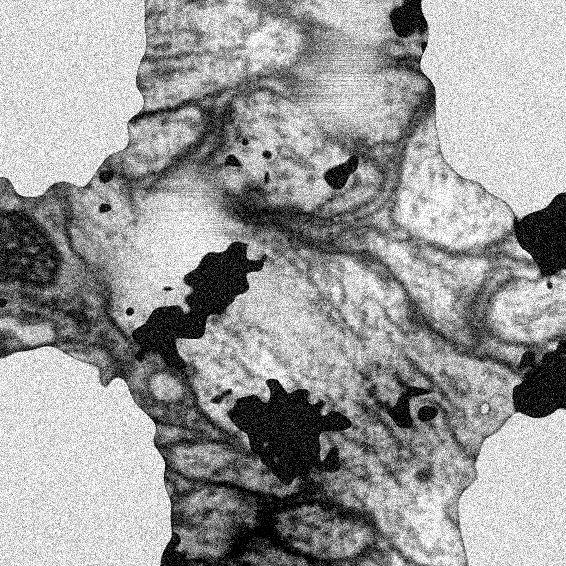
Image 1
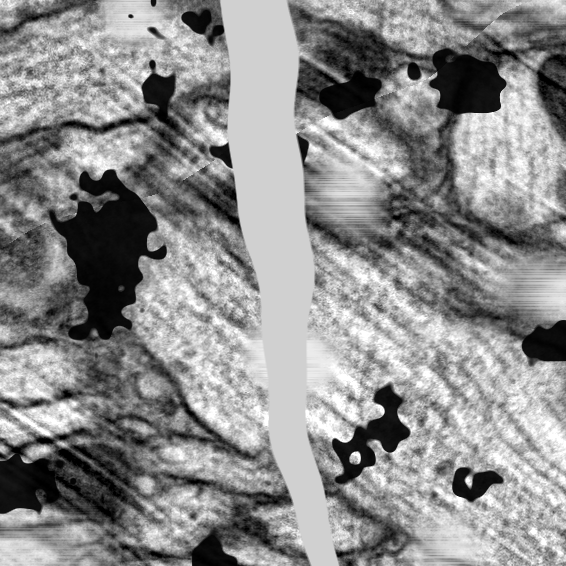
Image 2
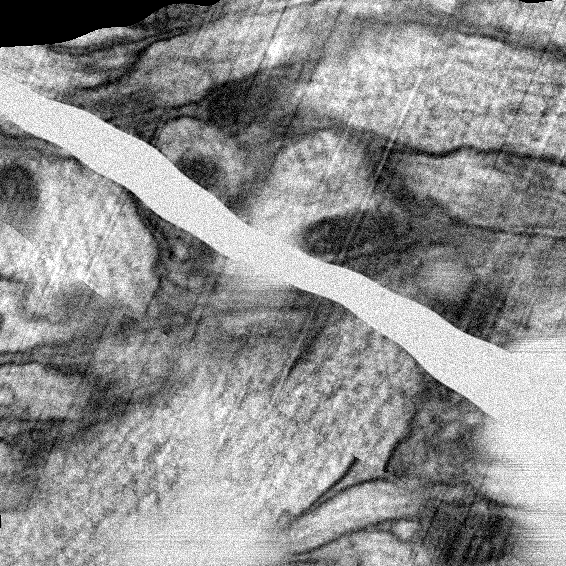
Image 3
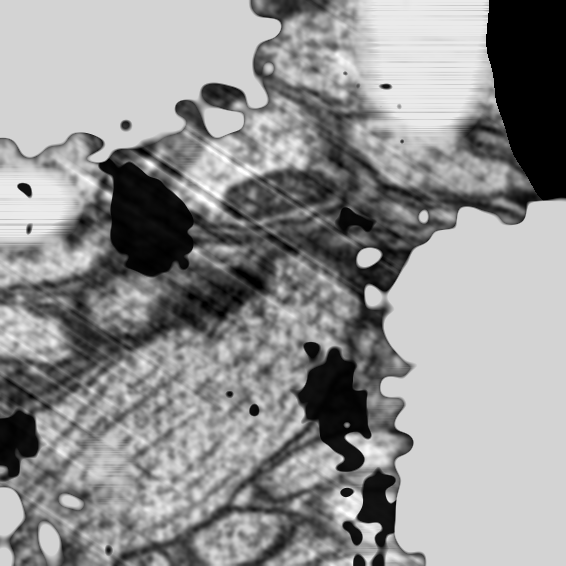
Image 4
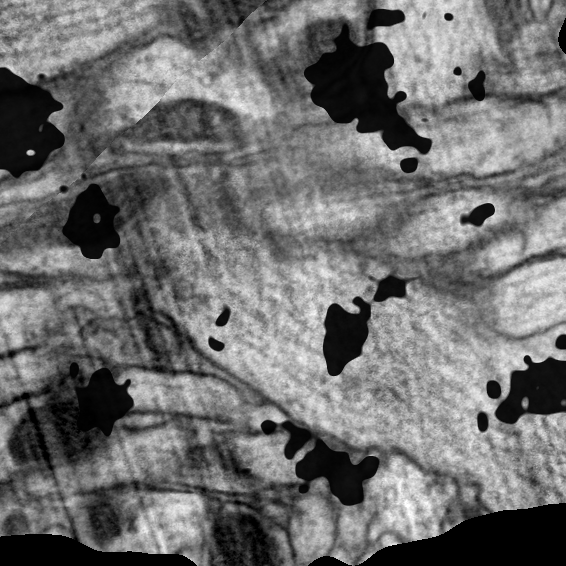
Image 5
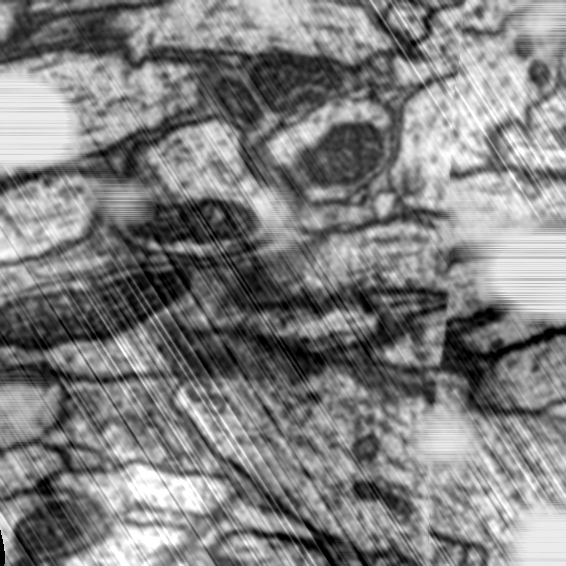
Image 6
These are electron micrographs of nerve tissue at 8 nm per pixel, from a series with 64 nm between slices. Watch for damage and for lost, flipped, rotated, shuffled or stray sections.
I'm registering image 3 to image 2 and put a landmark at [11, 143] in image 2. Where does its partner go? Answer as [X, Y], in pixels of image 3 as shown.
[529, 160]

